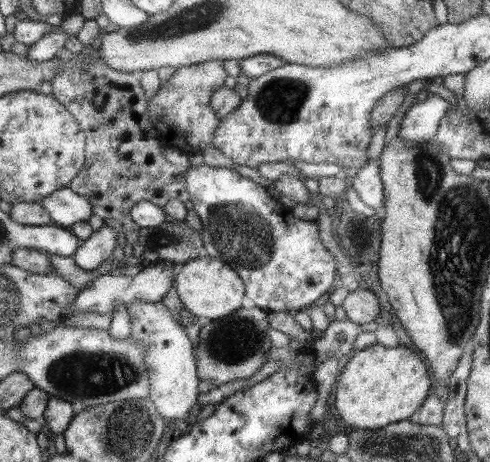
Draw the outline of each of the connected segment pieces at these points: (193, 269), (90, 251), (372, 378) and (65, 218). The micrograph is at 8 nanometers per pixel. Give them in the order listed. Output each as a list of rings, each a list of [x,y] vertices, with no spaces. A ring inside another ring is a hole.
[[[198,257],[186,262],[179,267],[174,284],[183,307],[202,320],[222,318],[242,308],[245,296],[242,279],[230,266],[216,258]]]
[[[103,225],[98,232],[94,232],[86,241],[80,243],[72,258],[80,269],[90,272],[112,258],[118,241],[119,236],[115,228]]]
[[[380,343],[355,351],[338,379],[334,413],[341,428],[376,430],[390,423],[414,419],[430,387],[430,369],[410,348],[386,348]]]
[[[69,186],[52,192],[40,203],[48,211],[53,223],[63,228],[87,222],[94,215],[90,199],[76,194]]]

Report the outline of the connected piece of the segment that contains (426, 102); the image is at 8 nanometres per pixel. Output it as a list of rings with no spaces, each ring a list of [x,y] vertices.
[[[424,93],[407,111],[398,135],[406,145],[433,141],[448,108],[450,108],[449,101],[433,93]]]

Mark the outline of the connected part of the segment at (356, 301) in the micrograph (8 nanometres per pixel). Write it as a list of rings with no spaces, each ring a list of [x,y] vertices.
[[[355,290],[344,300],[344,310],[350,321],[363,325],[379,319],[380,304],[376,294],[370,290]]]

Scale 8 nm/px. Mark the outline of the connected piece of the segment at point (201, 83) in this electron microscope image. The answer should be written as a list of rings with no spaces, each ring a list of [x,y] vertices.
[[[211,60],[175,69],[168,81],[160,84],[157,93],[148,98],[147,109],[151,125],[158,131],[161,146],[192,154],[213,145],[220,117],[210,103],[212,95],[224,85],[227,76],[224,61]]]

